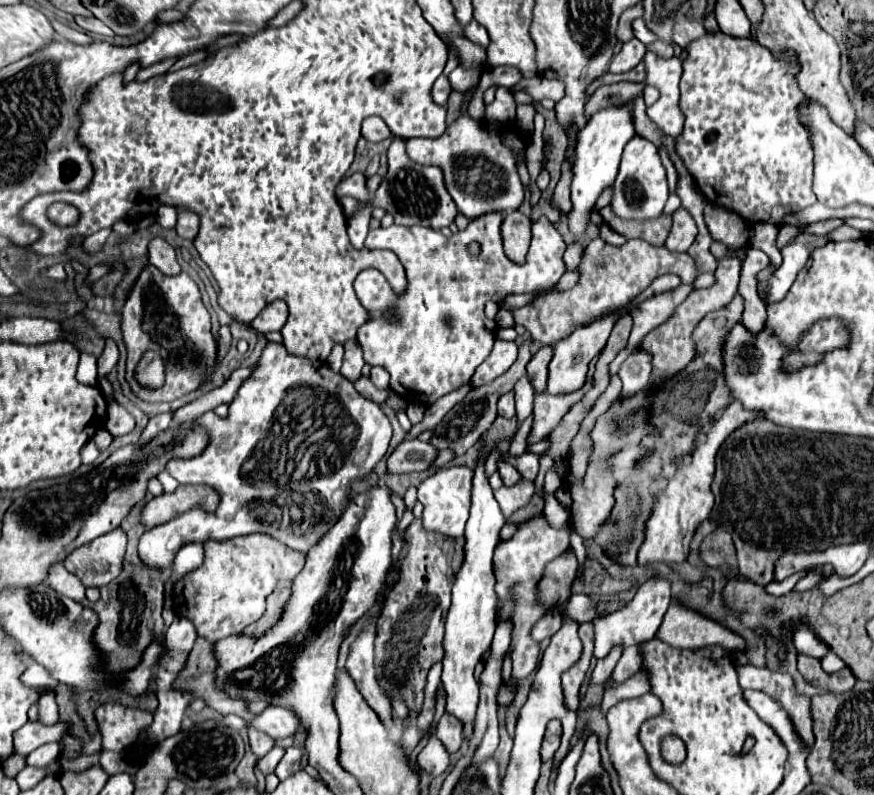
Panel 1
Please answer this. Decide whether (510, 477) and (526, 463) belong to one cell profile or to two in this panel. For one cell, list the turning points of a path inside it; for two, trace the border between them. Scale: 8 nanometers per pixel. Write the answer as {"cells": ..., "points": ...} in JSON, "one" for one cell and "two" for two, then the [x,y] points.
{"cells":"two","points":[[501,458],[507,464],[510,464],[511,466],[513,466],[513,468],[516,468],[521,473],[522,479]]}

